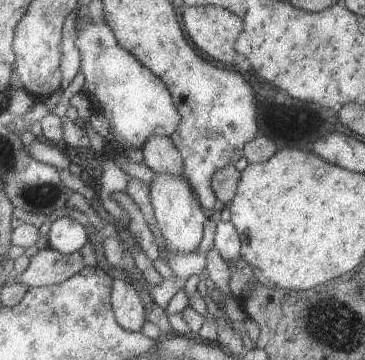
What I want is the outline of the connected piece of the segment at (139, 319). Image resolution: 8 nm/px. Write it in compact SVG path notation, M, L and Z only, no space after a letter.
M111 280L111 307L116 322L127 331L140 331L147 322L145 306L135 288L125 280Z

